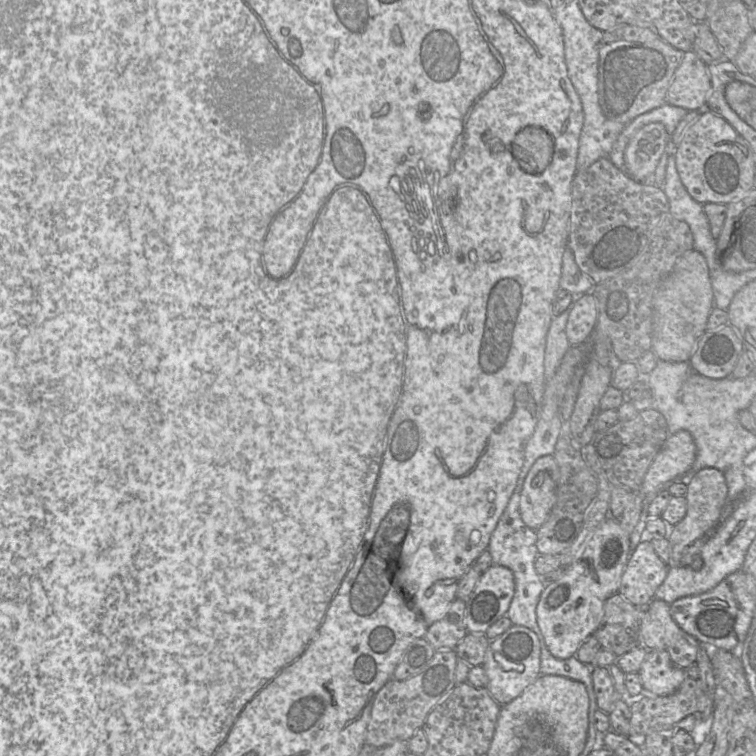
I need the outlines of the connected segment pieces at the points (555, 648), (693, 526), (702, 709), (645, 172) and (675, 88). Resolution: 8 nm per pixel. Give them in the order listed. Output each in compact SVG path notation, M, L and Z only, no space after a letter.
M609 517L598 526L581 559L565 566L562 575L543 589L536 617L547 649L554 657L573 657L579 644L596 630L606 599L618 592L629 556L630 535L616 518Z
M704 468L697 472L687 486L685 495L687 512L685 517L675 525L667 525L667 535L671 546L671 558L668 567L681 566L681 557L686 548L692 545L704 534L710 534L719 525L723 506L727 501L728 487L721 471L715 468Z
M686 677L685 680L683 681L683 683L681 684L681 686L679 687L679 689L671 694L671 695L667 695L667 696L657 696L655 694L653 694L650 691L647 691L645 688L642 689L641 693L639 695L632 695L632 696L637 696L639 698L637 698L632 705L630 706L630 712L631 712L631 718L630 718L630 729L629 729L629 739L632 740L633 742L637 743L639 746L641 746L643 748L643 738L645 737L645 735L647 735L648 733L654 731L654 730L662 730L662 729L670 729L670 728L674 728L676 726L676 724L681 721L682 719L686 718L689 715L695 714L695 715L700 715L700 717L706 717L707 715L711 715L713 714L713 699L710 698L701 688L701 682L700 680L693 680L692 678Z
M650 123L630 139L624 155L625 172L635 180L644 181L653 174L670 143L670 134L661 123Z
M692 50L684 52L669 85L666 102L688 111L701 111L706 109L709 91L708 66Z

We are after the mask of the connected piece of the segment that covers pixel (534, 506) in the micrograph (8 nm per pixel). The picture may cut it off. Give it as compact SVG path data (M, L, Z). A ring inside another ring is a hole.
M553 455L538 458L528 471L520 495L519 510L524 523L537 530L556 502L559 467Z

